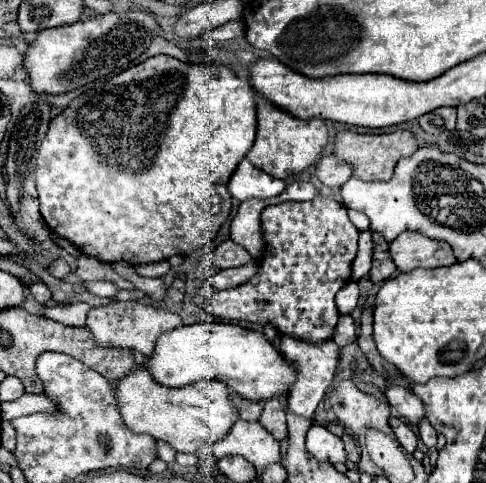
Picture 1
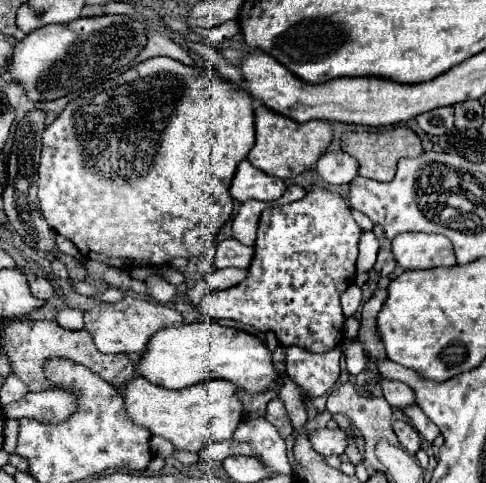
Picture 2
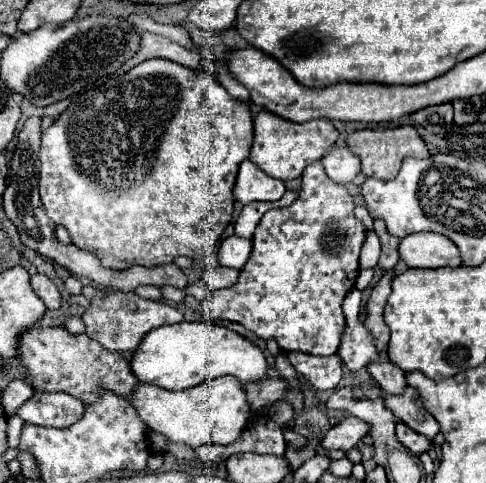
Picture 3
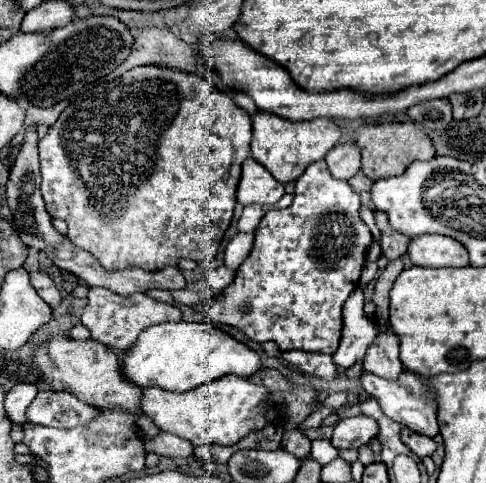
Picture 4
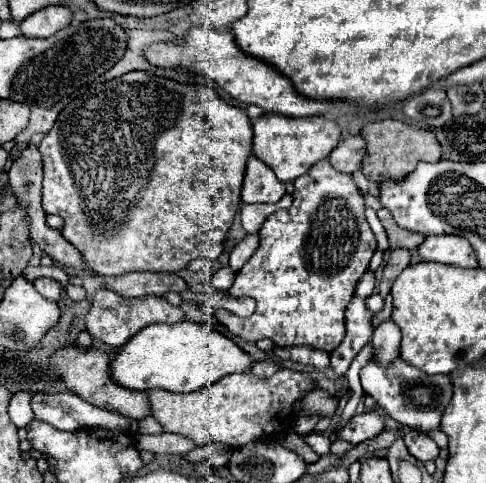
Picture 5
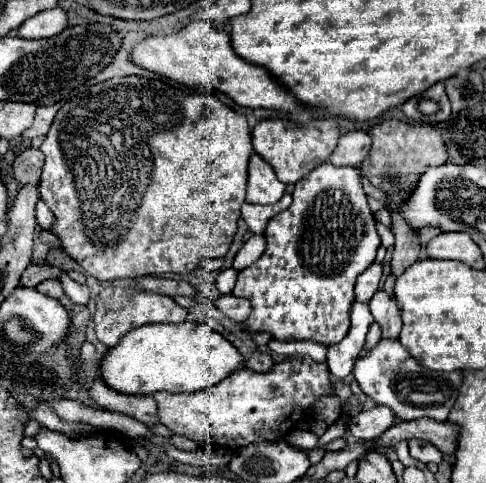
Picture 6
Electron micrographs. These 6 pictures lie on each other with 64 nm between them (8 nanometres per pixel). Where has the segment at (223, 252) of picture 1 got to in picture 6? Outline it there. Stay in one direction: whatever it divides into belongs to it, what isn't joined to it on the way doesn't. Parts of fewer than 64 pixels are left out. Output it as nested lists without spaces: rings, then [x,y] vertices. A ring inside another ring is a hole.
[[[254,234],[254,236],[250,236],[246,242],[244,242],[244,246],[238,250],[238,254],[234,256],[234,270],[244,270],[246,266],[250,266],[252,262],[256,262],[258,258],[260,258],[260,254],[264,252],[264,236],[258,236],[258,234]]]

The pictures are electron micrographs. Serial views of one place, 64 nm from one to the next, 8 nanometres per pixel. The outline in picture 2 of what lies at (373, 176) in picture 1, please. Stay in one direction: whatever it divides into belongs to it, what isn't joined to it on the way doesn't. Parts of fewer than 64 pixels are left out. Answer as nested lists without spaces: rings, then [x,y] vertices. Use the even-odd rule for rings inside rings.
[[[396,128],[396,130],[388,130],[388,132],[344,132],[340,136],[340,146],[344,152],[348,152],[350,156],[354,156],[358,160],[360,176],[380,180],[380,182],[390,182],[394,178],[396,162],[400,158],[404,158],[404,156],[414,158],[424,152],[418,136],[410,128]]]

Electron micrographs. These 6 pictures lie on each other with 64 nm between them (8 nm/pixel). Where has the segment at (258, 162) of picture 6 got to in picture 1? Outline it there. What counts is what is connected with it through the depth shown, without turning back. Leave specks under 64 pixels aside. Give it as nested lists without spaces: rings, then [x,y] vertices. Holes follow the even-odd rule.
[[[246,158],[238,164],[236,172],[228,182],[228,192],[240,202],[250,198],[272,198],[278,196],[284,188],[286,184],[282,180],[252,166]]]

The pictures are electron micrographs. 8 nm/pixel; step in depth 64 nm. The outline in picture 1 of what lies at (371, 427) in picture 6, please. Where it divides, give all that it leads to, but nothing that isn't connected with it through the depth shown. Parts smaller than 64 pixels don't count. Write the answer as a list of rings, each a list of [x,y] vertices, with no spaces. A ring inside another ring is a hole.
[[[312,424],[306,434],[306,452],[310,458],[328,464],[346,464],[346,450],[338,436],[320,424]]]

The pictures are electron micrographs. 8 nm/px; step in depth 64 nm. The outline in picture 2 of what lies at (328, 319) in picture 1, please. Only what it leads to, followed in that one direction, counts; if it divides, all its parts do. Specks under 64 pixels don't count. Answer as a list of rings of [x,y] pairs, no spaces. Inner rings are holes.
[[[310,190],[304,200],[284,206],[272,206],[262,212],[254,260],[248,268],[248,278],[228,290],[210,292],[200,304],[200,312],[210,318],[232,318],[250,324],[262,332],[272,330],[282,346],[302,346],[310,352],[326,352],[340,342],[344,314],[340,294],[354,282],[360,226],[354,222],[346,200],[334,192]]]

